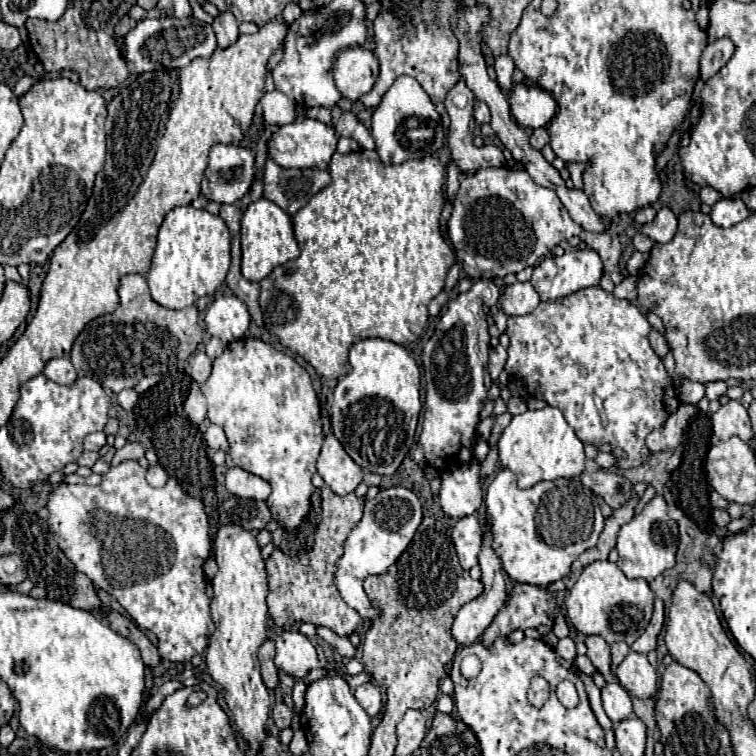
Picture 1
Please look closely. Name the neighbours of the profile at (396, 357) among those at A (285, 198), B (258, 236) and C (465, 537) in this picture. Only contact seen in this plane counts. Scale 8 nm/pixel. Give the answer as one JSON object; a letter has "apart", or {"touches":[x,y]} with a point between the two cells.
{"A":"apart","B":"apart","C":"apart"}

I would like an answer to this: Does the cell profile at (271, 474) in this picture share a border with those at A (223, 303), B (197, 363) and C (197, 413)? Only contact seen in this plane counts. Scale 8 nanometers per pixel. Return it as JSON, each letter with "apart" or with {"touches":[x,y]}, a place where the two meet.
{"A":{"touches":[234,340]},"B":{"touches":[209,375]},"C":{"touches":[205,400]}}

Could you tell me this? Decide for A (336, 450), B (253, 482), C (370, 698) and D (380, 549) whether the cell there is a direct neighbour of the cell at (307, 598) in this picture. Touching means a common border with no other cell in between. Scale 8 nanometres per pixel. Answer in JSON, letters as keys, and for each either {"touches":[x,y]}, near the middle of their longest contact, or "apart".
{"A":{"touches":[337,493]},"B":"apart","C":"apart","D":{"touches":[335,567]}}

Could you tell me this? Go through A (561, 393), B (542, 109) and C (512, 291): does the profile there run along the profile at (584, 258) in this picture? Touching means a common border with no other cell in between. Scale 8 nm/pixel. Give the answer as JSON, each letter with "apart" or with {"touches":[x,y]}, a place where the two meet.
{"A":{"touches":[568,294]},"B":"apart","C":{"touches":[535,290]}}

